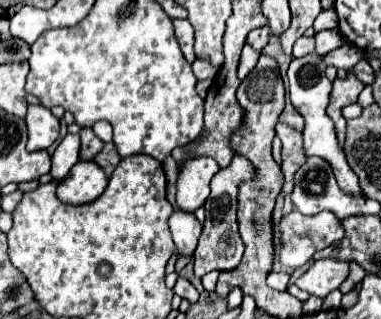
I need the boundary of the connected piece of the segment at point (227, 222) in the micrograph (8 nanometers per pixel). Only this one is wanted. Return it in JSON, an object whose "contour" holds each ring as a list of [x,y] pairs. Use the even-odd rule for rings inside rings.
{"contour":[[[239,154],[227,168],[221,168],[211,180],[211,194],[205,202],[207,220],[203,224],[203,234],[199,238],[199,246],[195,250],[195,274],[203,276],[211,270],[233,270],[243,256],[243,242],[237,230],[237,194],[241,182],[257,178],[253,174],[253,166],[249,166],[249,158],[241,158]]]}

